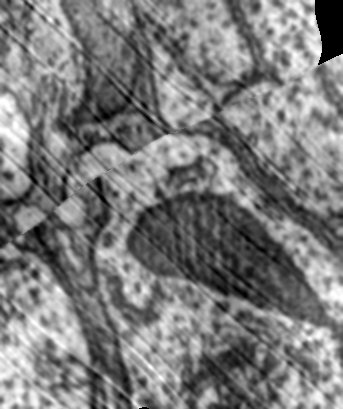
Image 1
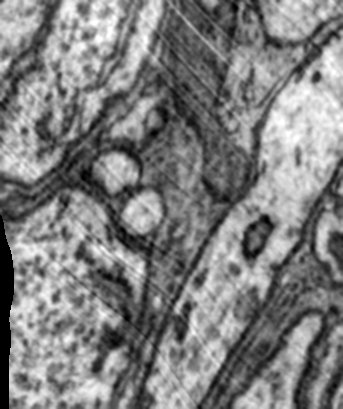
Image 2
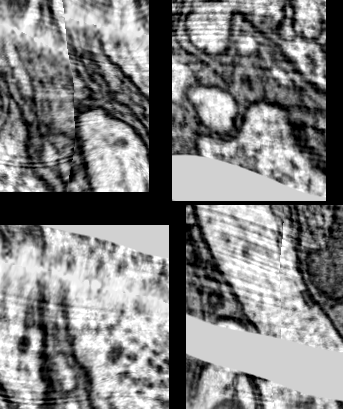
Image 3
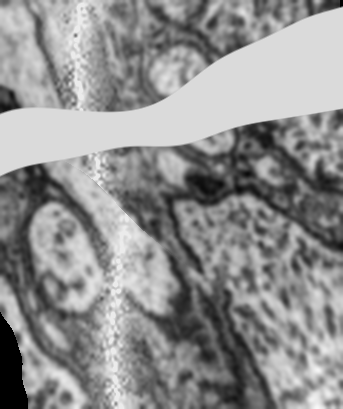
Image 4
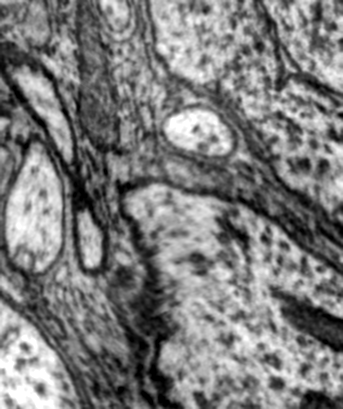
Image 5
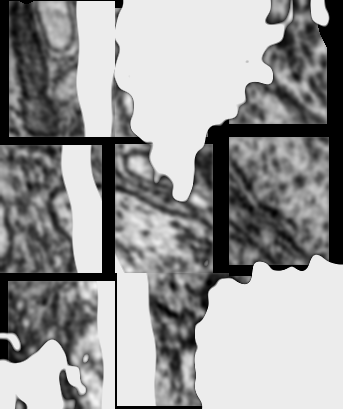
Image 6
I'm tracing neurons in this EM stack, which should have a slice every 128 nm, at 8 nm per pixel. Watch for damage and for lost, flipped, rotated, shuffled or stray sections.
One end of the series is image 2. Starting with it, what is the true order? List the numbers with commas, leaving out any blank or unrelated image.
2, 3, 4, 5, 6, 1

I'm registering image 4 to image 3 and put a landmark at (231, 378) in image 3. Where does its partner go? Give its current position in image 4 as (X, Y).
(61, 230)

